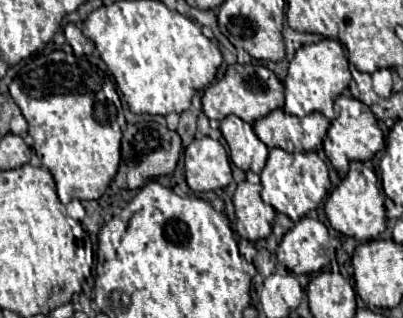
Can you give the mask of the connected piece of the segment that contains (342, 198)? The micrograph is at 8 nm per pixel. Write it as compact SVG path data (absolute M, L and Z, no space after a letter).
M350 162L348 176L338 184L338 188L326 200L326 216L334 230L360 242L376 240L386 230L386 208L384 196L378 188L378 178L370 166L364 162Z

